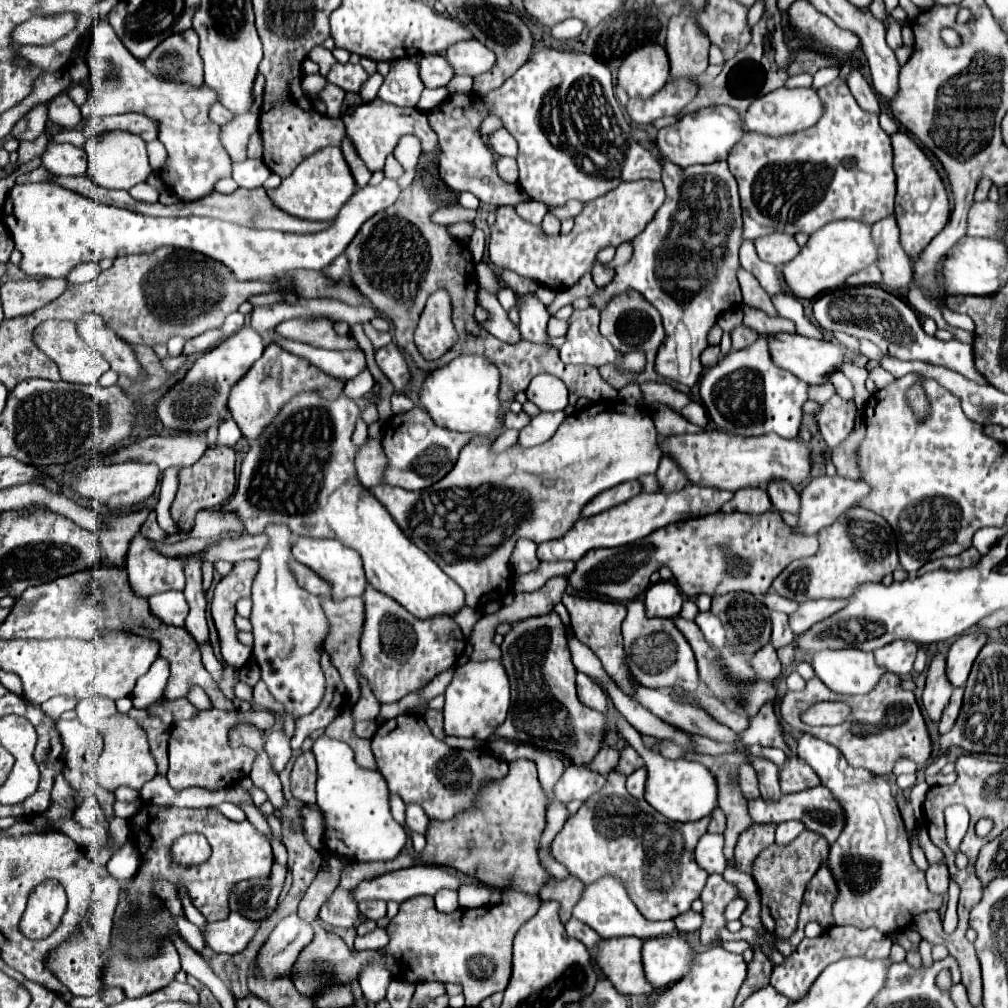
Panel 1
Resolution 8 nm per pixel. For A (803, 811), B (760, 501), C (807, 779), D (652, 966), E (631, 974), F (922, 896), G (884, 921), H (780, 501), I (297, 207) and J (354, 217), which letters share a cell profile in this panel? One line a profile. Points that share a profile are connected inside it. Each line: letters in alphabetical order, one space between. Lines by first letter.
A
B
C
D
E
F G
H
I
J

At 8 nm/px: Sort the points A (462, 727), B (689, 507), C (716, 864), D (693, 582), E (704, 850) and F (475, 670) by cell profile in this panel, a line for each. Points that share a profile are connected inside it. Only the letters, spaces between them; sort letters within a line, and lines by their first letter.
A F
B
C E
D

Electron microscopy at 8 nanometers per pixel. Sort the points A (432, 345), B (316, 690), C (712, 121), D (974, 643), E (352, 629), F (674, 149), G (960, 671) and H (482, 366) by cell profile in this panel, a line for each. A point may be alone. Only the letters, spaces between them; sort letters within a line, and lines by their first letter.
A
B
C F
D G
E
H

